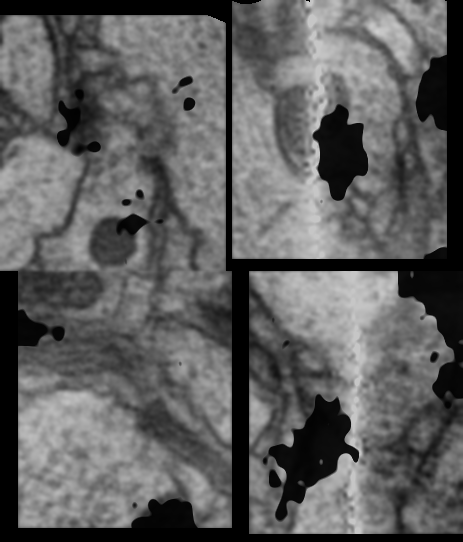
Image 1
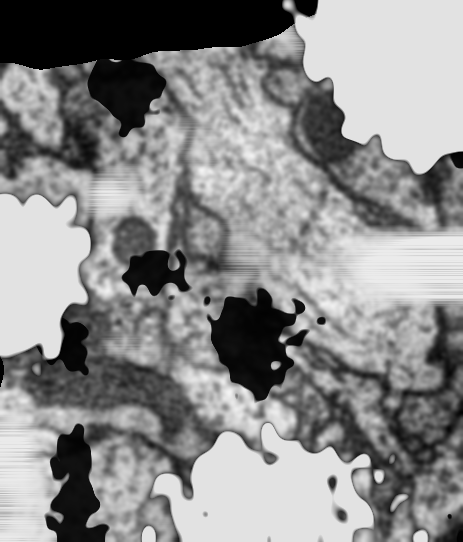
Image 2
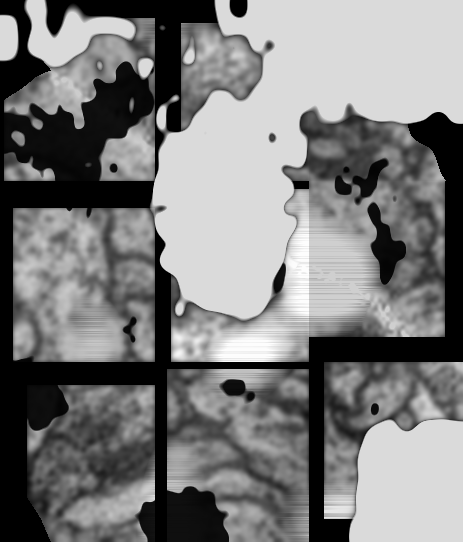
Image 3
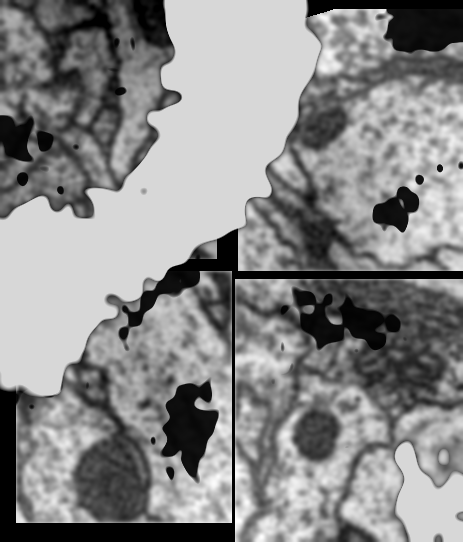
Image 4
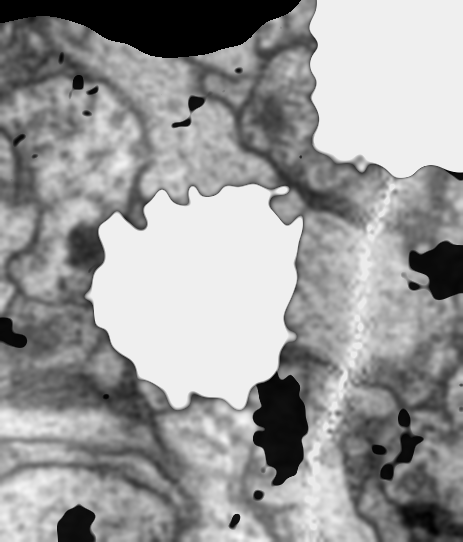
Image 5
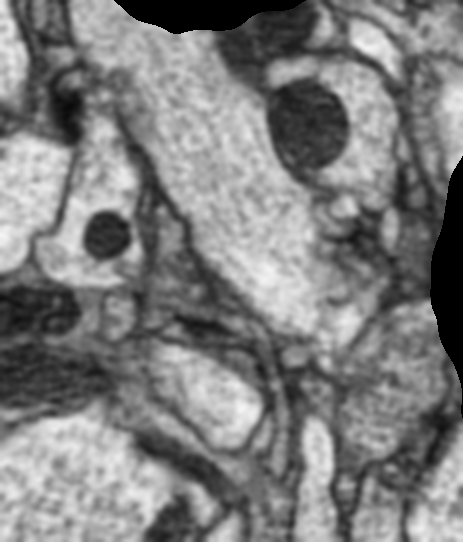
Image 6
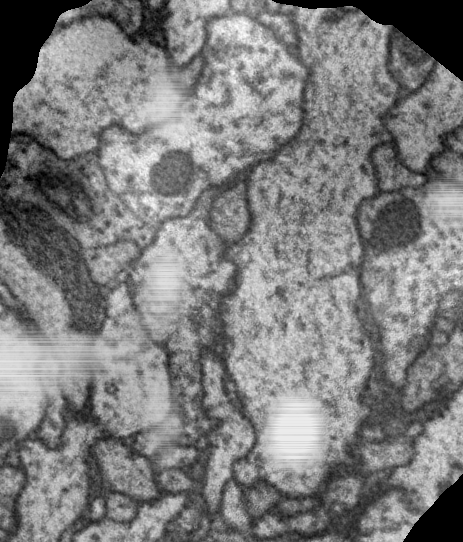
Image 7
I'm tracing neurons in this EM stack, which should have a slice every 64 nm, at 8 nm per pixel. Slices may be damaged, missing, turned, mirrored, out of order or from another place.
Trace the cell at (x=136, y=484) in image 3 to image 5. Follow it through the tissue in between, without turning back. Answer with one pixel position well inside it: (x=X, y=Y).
(x=63, y=406)

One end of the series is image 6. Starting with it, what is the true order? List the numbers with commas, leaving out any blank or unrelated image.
6, 1, 4, 2, 7, 5, 3

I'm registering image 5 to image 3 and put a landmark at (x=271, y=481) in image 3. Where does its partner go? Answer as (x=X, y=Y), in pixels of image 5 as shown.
(x=175, y=484)

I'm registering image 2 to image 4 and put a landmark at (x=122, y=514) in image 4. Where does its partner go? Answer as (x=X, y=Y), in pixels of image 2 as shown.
(x=314, y=96)

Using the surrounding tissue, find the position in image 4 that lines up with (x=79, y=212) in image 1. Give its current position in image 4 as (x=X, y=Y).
(x=346, y=466)

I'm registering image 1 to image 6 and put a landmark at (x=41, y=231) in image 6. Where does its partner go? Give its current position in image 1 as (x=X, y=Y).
(x=48, y=232)

